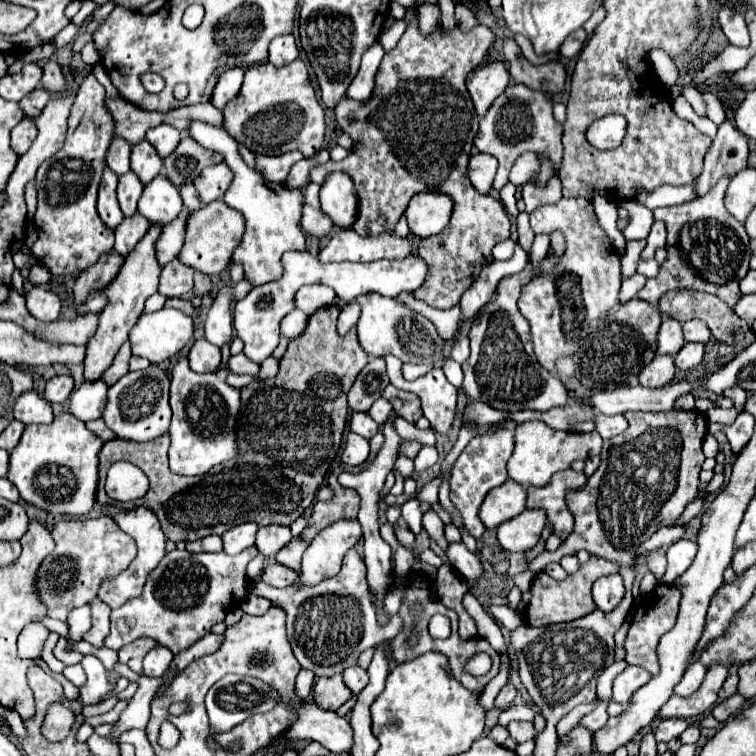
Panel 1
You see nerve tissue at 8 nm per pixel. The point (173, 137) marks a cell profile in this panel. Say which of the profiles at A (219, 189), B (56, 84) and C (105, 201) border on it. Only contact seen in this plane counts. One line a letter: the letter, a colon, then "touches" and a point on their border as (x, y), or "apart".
A: apart
B: apart
C: apart

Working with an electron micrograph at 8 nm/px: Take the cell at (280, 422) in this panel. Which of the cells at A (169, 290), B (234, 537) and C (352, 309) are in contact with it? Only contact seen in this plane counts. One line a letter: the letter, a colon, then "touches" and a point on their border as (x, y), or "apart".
A: apart
B: touches (240, 524)
C: touches (337, 321)

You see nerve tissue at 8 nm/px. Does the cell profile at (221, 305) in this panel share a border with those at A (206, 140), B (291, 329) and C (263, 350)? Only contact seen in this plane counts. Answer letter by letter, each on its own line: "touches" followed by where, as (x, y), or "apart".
A: touches (250, 282)
B: apart
C: touches (246, 294)

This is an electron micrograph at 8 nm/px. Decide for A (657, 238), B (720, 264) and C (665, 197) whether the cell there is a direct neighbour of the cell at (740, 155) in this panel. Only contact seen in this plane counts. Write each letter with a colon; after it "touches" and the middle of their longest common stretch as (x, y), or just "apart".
A: apart
B: touches (714, 184)
C: touches (696, 188)

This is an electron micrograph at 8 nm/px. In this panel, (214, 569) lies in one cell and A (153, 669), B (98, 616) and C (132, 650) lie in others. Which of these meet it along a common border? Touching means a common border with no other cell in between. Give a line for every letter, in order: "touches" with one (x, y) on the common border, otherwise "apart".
A: touches (166, 647)
B: touches (109, 627)
C: touches (136, 640)

